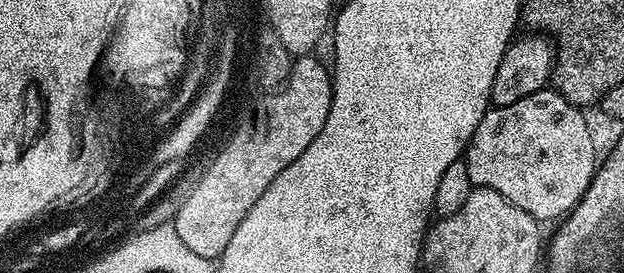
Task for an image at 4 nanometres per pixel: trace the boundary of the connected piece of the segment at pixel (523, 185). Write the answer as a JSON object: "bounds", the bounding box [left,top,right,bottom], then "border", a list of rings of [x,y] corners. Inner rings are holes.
{"bounds":[465,86,597,222],"border":[[[551,86],[513,102],[513,106],[488,108],[477,130],[473,130],[473,138],[467,143],[465,159],[474,187],[497,190],[497,194],[513,202],[513,206],[525,210],[525,214],[540,222],[558,221],[566,216],[585,194],[597,167],[584,113]]]}

